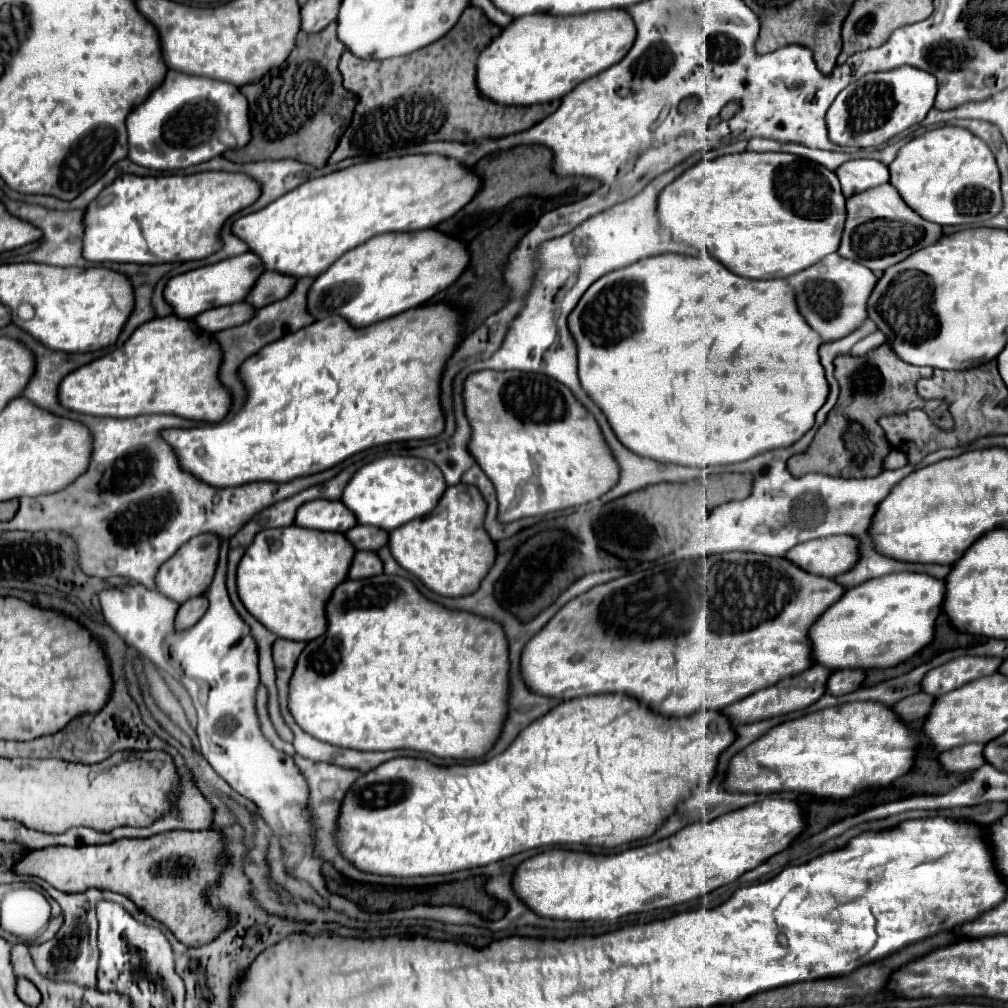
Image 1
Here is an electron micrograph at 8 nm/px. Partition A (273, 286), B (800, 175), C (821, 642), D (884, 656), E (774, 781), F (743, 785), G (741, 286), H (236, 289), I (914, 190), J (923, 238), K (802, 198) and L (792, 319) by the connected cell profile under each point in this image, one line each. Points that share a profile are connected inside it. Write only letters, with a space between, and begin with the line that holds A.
A
B K
C D
E F
G L
H
I
J

